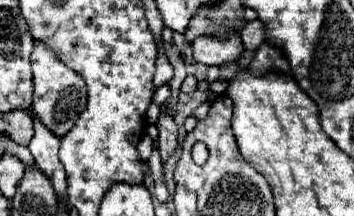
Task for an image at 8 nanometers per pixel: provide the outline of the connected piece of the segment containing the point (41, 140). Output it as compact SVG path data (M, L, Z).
M33 114L33 128L35 128L35 136L29 142L29 150L35 158L35 164L39 164L39 168L51 178L57 196L67 200L65 170L63 170L63 164L59 162L59 156L57 156L61 138L51 134L51 130L35 114Z

